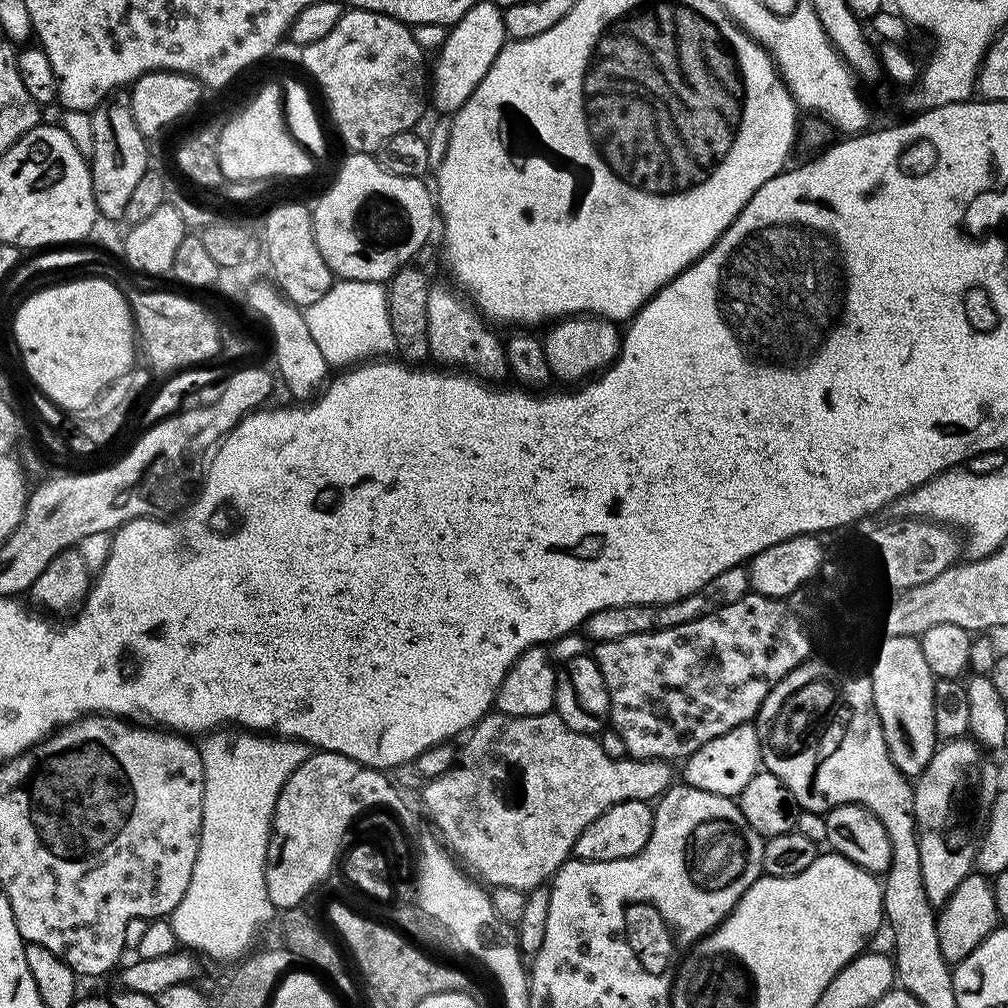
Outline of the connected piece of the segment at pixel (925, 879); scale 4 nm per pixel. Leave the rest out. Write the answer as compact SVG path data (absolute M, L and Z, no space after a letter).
M971 738L941 743L914 784L914 814L918 854L922 854L922 886L933 906L942 906L958 890L962 878L973 875L984 828L994 798L1002 791L1000 772L989 753Z

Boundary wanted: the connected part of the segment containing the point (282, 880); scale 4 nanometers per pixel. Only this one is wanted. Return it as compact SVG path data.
M313 751L290 774L286 786L282 786L282 794L278 794L278 802L272 815L272 831L268 837L268 856L264 867L264 881L268 897L273 909L287 910L297 905L300 897L311 889L324 872L328 872L328 864L332 864L332 852L336 852L336 840L340 840L340 832L344 832L344 824L348 824L348 816L356 812L356 808L364 808L364 804L390 804L395 800L398 788L395 783L384 783L375 772L367 772L357 768L356 764L338 757L330 757L327 752Z

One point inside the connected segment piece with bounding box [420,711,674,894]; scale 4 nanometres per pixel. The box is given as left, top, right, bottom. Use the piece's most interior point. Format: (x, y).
(561, 779)

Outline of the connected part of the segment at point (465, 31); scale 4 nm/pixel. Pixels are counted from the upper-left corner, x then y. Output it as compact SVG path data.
M486 2L466 18L459 20L453 28L447 29L444 41L440 43L438 51L430 64L430 92L434 97L434 104L445 112L448 118L456 115L474 98L478 86L490 74L492 67L498 62L501 54L510 47L508 34L509 13L499 8L494 2Z

